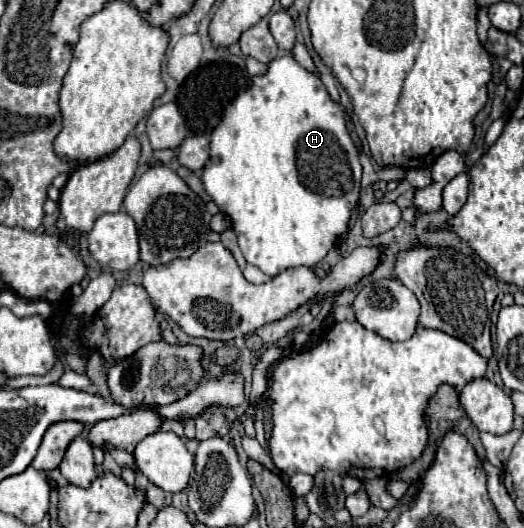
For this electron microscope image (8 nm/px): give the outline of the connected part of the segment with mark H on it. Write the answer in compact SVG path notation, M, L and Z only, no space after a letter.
M283 55L273 59L271 63L267 63L267 73L265 75L257 75L251 77L251 85L249 89L245 89L241 95L235 97L235 101L231 101L227 105L227 111L223 113L223 119L219 121L219 127L215 127L213 135L211 135L211 157L203 167L203 187L207 191L207 195L217 203L219 211L223 215L229 217L231 221L231 229L235 231L237 239L239 239L239 247L243 257L253 263L255 267L259 267L261 271L265 271L269 277L275 277L279 273L283 273L285 269L291 267L313 267L319 261L325 259L325 255L329 253L329 249L335 247L337 239L341 235L347 233L347 225L351 219L353 209L357 207L359 201L359 189L361 189L361 163L359 163L359 153L351 141L351 135L347 131L347 123L345 123L345 115L339 103L335 103L325 85L321 83L321 79L303 69L291 55Z

